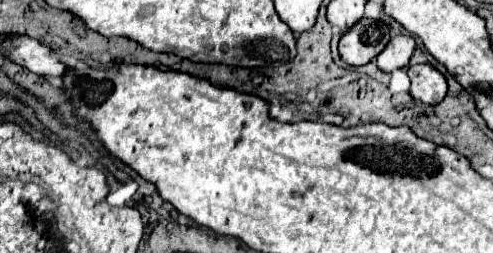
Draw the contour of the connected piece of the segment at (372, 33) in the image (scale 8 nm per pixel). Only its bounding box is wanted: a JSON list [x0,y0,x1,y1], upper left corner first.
[340,19,390,67]

